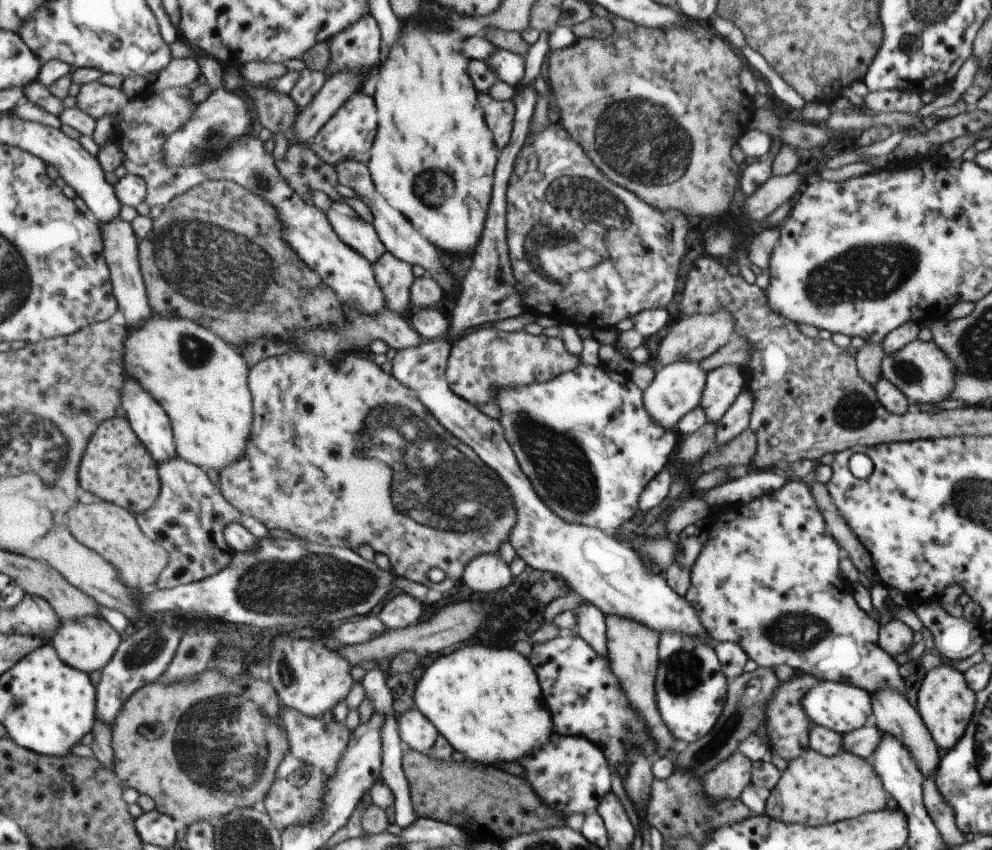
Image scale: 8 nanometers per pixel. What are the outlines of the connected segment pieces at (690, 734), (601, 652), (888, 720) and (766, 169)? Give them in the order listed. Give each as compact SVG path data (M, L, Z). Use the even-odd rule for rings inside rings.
M660 632L658 638L658 672L654 684L658 712L681 746L699 740L713 728L725 700L725 675L715 651L699 638L679 632Z
M587 601L585 604L577 606L574 611L575 618L577 618L575 632L590 643L591 650L594 650L595 654L608 660L603 614Z
M879 688L877 692L873 692L873 718L875 718L874 726L883 734L897 738L911 754L913 762L919 767L919 772L923 776L935 776L939 756L937 756L937 746L931 738L931 734L925 724L921 720L916 708L911 707L911 704L904 697L904 694L899 694L893 688Z
M770 138L769 150L763 156L760 156L759 160L755 160L753 164L744 167L741 180L739 180L742 200L747 196L751 196L756 189L763 185L763 182L767 181L767 178L770 178L771 160L773 160L777 150L779 150L779 138Z

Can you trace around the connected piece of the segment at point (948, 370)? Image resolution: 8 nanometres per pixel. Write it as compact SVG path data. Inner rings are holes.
M915 338L891 356L884 356L880 372L883 379L894 383L913 404L938 404L949 399L955 390L955 364L947 358L947 354L943 354L943 350L935 346L932 339L922 341Z

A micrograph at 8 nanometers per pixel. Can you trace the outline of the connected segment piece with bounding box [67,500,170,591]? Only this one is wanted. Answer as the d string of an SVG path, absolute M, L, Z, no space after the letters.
M106 500L89 505L79 503L68 512L67 520L75 538L110 560L119 569L119 574L122 574L123 582L133 590L139 591L140 588L156 584L170 564L167 550L161 543L149 538L139 526L136 514L123 506Z

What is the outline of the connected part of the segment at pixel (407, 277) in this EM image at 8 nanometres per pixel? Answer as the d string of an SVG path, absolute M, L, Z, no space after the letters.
M383 251L373 264L373 273L386 299L385 309L395 314L403 312L409 304L410 296L407 294L410 294L411 282L414 282L411 266L395 258L394 254Z

